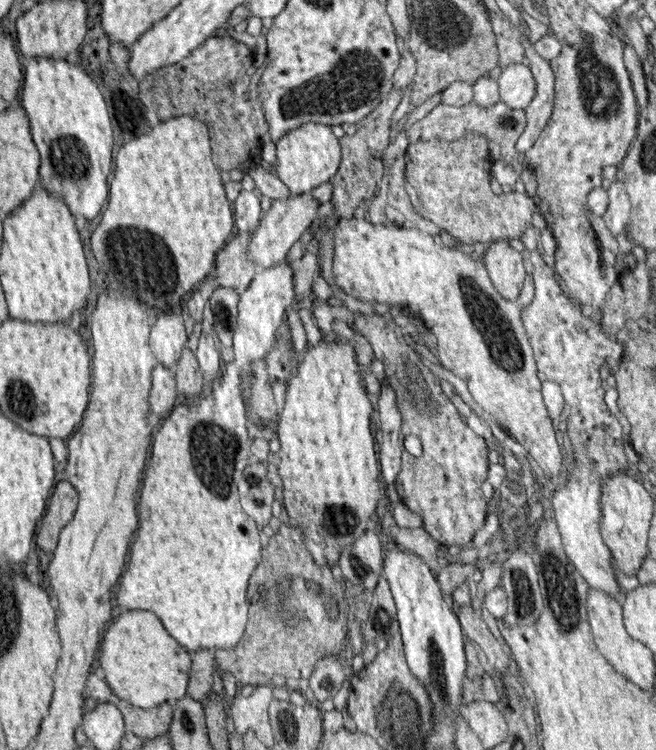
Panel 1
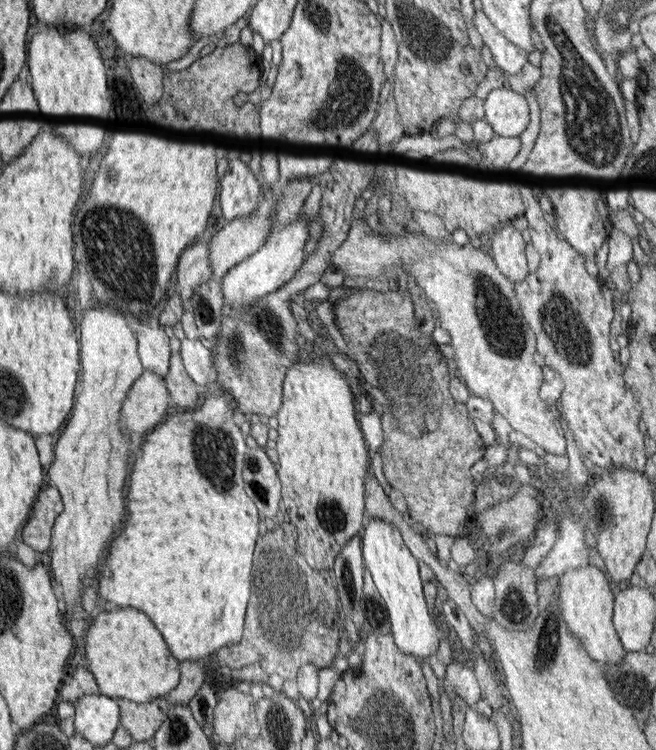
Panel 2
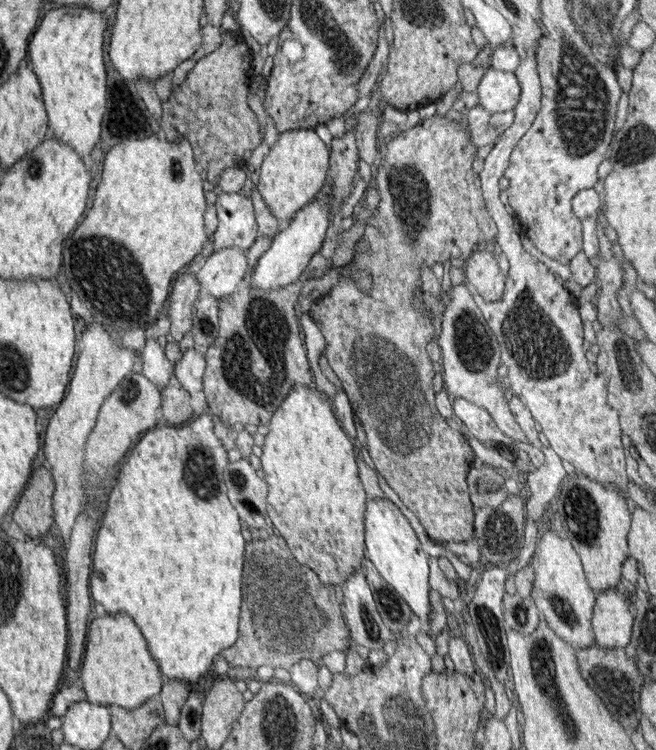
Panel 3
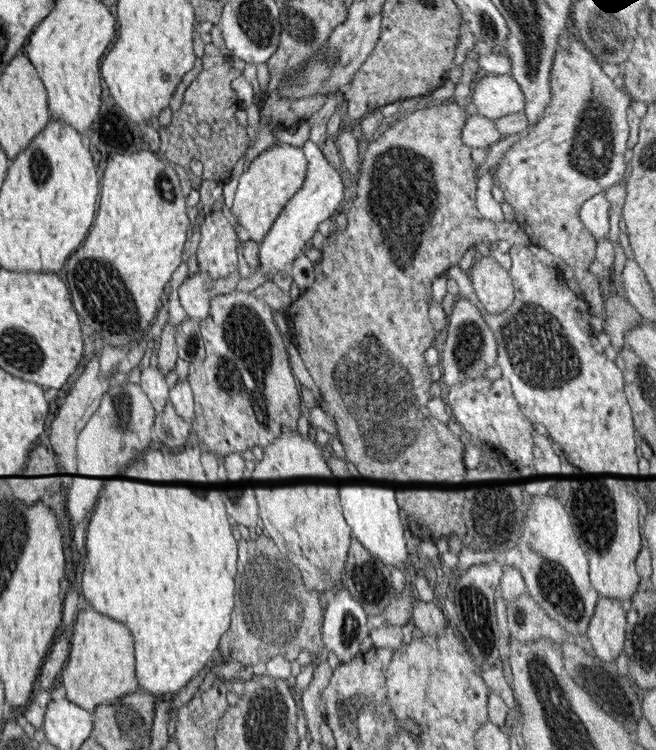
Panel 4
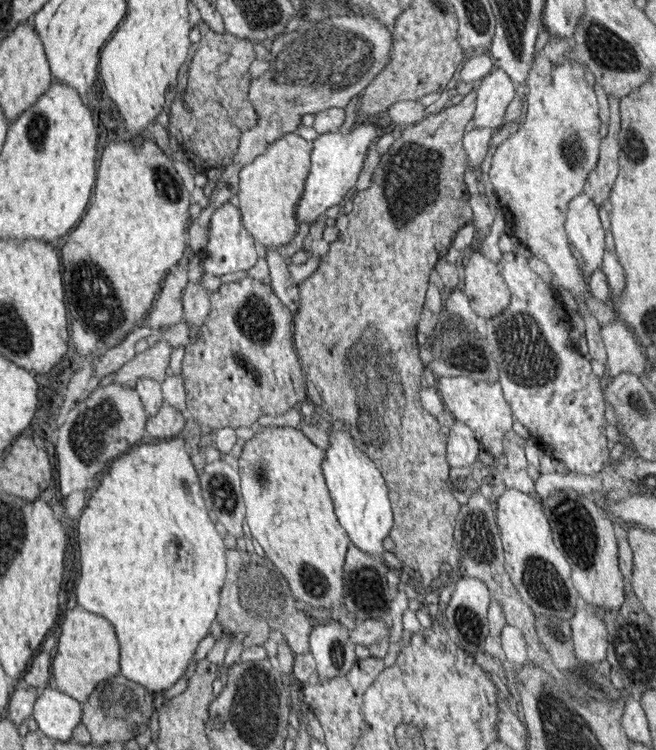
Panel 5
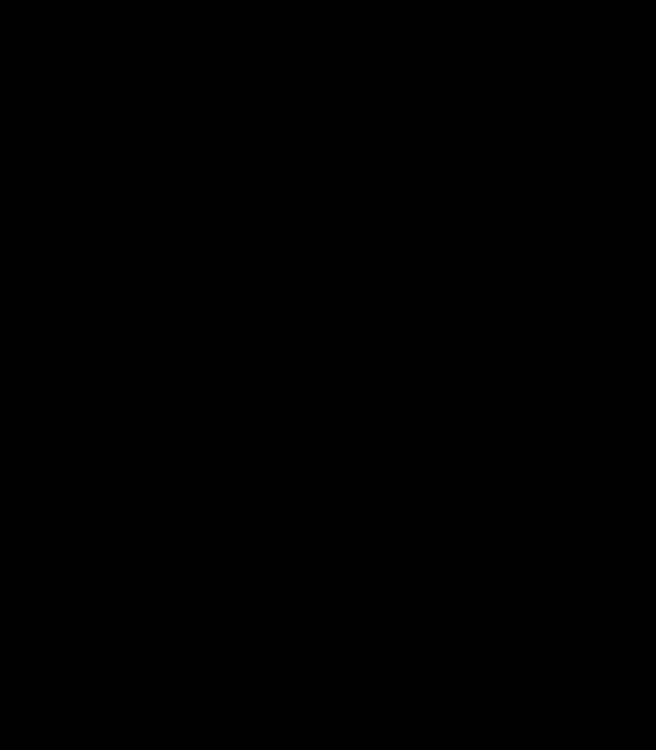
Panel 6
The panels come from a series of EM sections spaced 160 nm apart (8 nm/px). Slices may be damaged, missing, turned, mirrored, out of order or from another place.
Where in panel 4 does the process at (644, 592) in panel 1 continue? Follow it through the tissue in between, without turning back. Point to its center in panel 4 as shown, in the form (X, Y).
(606, 634)

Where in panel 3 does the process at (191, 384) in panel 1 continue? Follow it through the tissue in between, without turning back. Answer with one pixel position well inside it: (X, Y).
(175, 399)

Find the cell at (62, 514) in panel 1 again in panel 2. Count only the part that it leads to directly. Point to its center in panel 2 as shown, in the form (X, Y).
(37, 535)

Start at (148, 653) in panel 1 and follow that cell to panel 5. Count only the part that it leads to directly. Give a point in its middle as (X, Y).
(88, 653)

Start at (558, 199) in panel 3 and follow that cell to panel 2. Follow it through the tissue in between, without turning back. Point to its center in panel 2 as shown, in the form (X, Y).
(583, 146)

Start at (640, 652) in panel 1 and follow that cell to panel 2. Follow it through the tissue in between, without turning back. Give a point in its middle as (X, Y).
(586, 597)

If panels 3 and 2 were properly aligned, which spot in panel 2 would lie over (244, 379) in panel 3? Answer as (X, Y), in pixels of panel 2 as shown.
(243, 371)

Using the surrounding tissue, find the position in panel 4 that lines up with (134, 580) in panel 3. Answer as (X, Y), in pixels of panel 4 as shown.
(132, 572)

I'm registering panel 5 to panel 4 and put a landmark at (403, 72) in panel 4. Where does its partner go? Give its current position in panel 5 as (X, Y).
(427, 83)

